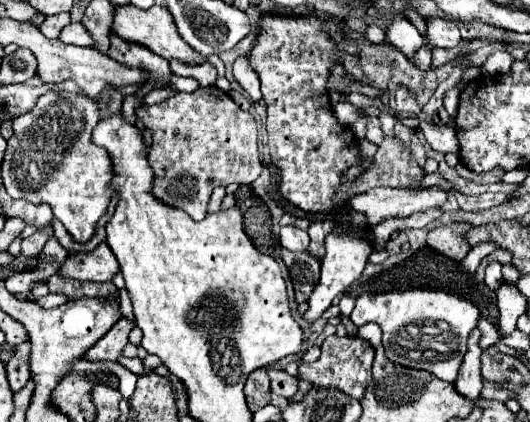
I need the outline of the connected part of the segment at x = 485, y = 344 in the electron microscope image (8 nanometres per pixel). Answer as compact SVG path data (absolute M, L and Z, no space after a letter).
M481 316L480 320L478 321L478 328L482 333L480 347L483 350L500 341L501 337L494 325L490 324L490 322L488 322L483 316Z

